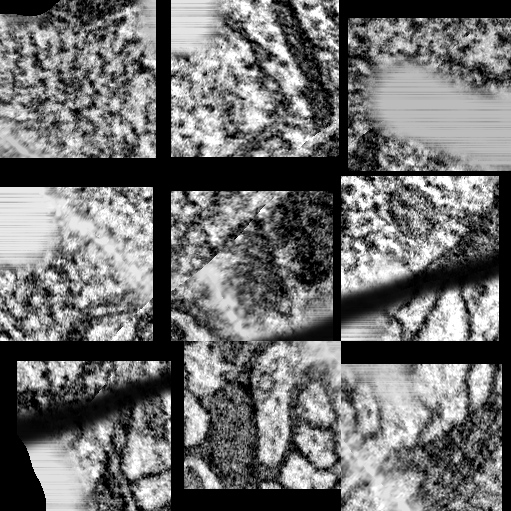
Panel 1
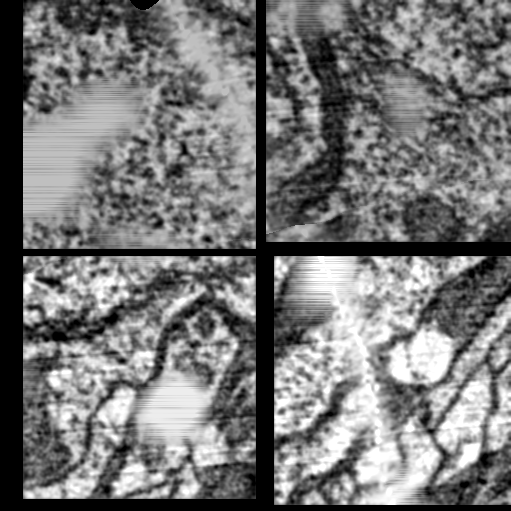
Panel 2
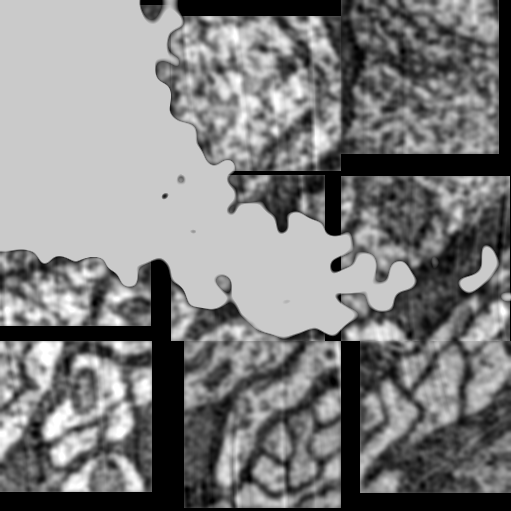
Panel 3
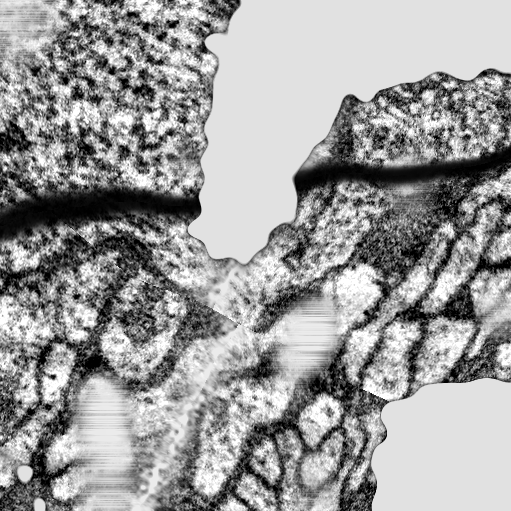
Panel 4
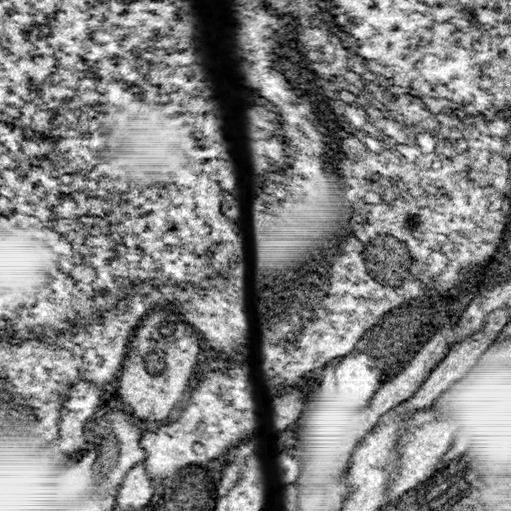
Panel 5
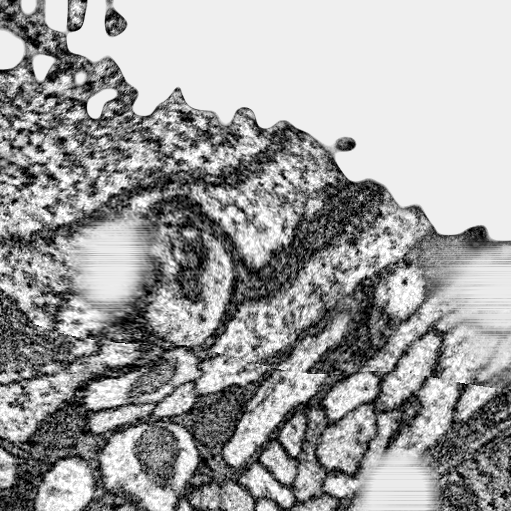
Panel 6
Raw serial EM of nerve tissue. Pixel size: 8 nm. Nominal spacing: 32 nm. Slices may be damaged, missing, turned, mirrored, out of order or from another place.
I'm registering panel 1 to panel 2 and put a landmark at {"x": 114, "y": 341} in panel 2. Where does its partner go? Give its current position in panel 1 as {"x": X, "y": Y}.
{"x": 121, "y": 375}

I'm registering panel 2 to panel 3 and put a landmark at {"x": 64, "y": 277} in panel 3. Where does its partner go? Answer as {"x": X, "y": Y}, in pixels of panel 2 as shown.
{"x": 137, "y": 331}

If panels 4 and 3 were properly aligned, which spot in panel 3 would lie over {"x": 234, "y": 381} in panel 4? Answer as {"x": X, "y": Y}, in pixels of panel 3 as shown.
{"x": 259, "y": 382}

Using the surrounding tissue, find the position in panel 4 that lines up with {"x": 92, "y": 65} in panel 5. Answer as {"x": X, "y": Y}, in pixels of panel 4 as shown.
{"x": 31, "y": 56}

